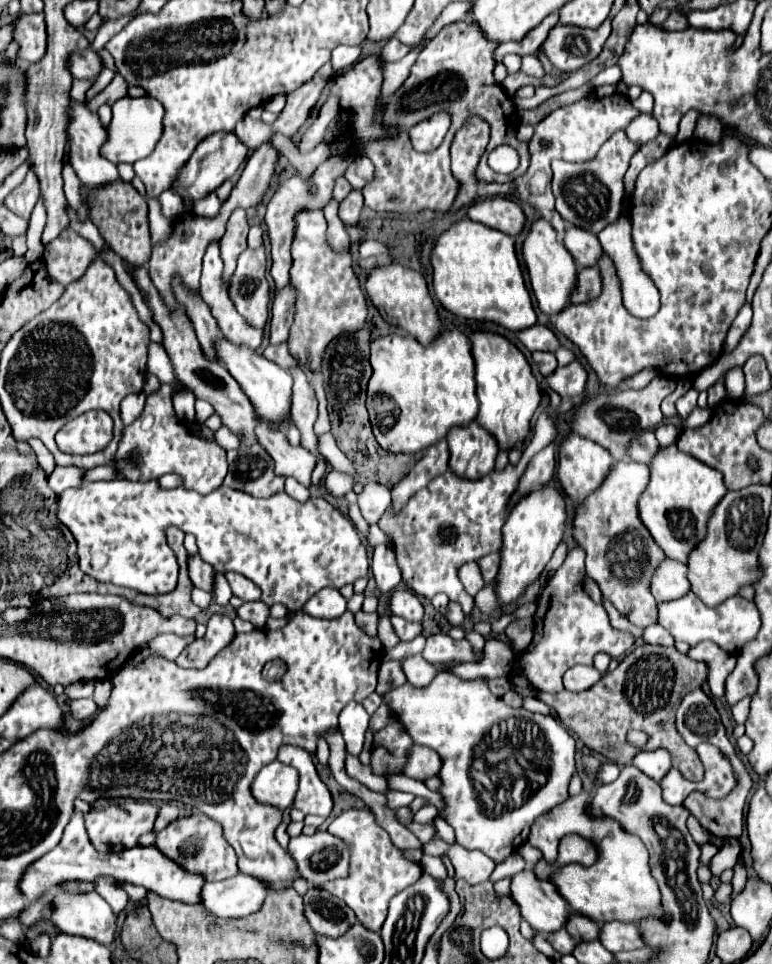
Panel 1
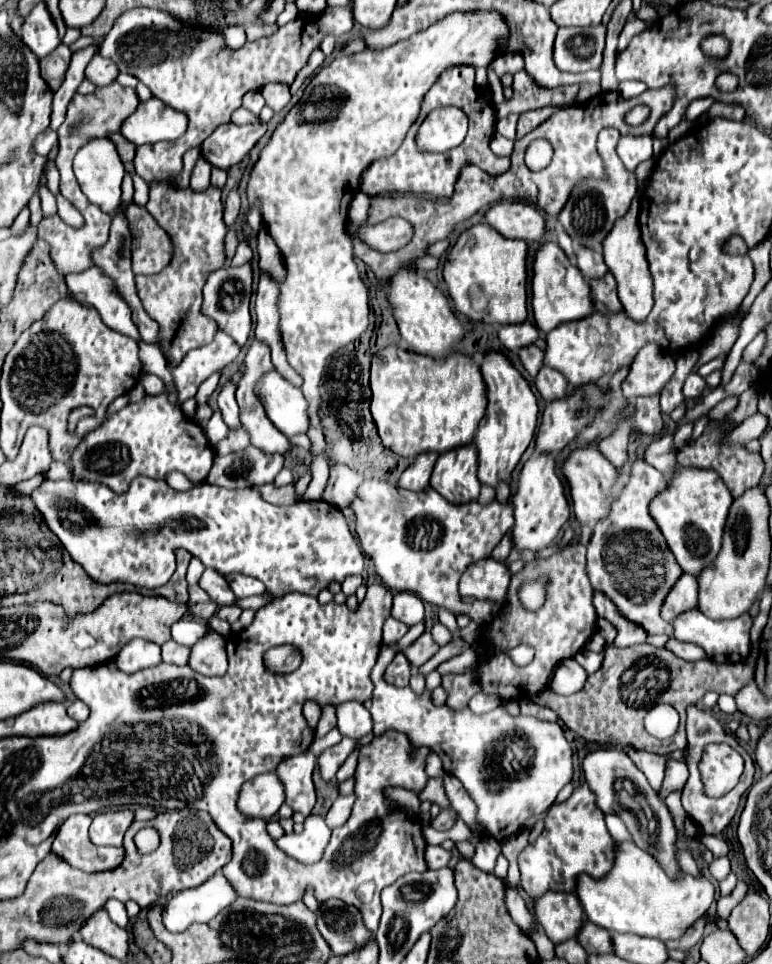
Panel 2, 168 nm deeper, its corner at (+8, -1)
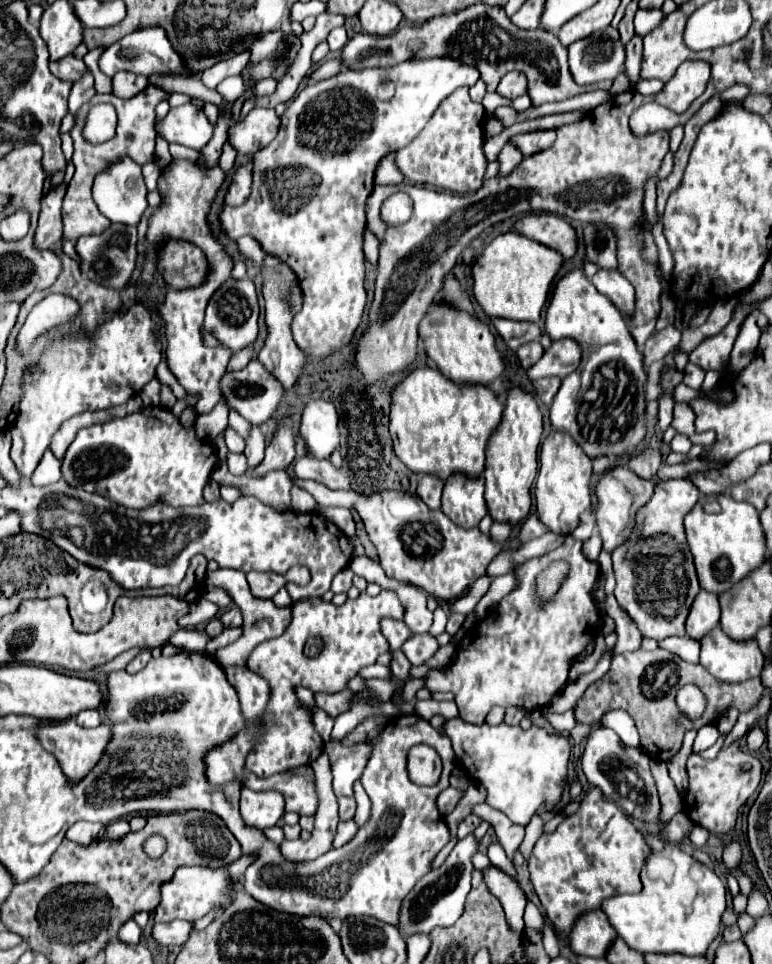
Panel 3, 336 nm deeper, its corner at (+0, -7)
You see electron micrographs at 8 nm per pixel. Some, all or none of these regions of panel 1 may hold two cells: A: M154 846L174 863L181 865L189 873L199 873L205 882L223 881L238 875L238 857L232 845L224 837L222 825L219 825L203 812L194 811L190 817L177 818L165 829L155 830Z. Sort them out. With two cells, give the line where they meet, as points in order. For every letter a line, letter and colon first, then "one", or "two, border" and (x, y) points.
A: one

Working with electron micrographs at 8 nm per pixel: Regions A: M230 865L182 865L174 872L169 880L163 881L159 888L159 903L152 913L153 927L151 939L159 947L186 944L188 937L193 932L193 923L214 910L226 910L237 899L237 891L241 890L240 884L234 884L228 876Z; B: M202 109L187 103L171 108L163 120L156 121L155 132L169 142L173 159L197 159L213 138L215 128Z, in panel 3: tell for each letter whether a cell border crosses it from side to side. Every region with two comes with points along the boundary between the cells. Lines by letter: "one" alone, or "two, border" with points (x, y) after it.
A: two, border (153, 923), (167, 922), (175, 918), (184, 919), (192, 923)
B: two, border (169, 143), (181, 143), (199, 151)

